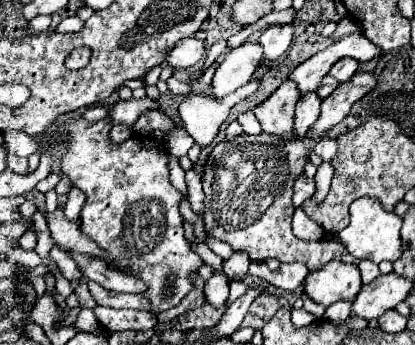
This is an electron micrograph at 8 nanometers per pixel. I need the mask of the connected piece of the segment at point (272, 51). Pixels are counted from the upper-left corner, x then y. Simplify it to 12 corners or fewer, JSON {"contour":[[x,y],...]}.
{"contour":[[272,25],[260,35],[262,63],[282,57],[292,43],[292,25]]}

